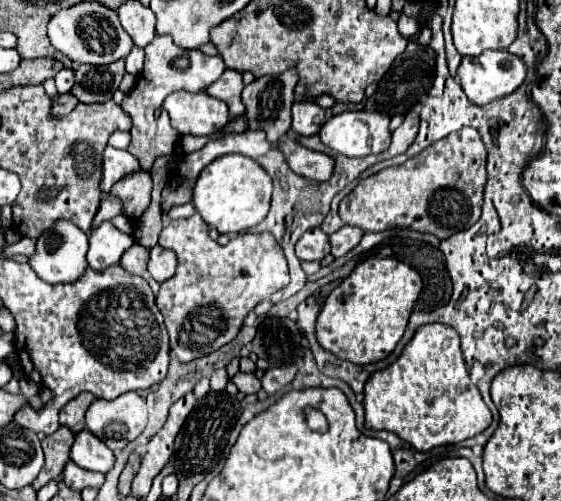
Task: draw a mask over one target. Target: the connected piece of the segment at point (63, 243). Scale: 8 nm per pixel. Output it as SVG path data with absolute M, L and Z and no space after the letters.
M68 220L54 222L54 228L50 232L42 232L40 238L36 238L36 248L34 254L28 256L30 268L38 274L48 284L58 284L58 282L74 282L82 272L86 270L86 248L88 248L88 236L82 232L76 224L70 224Z

